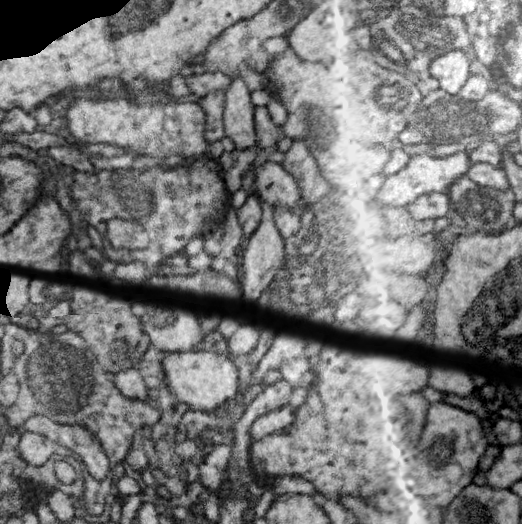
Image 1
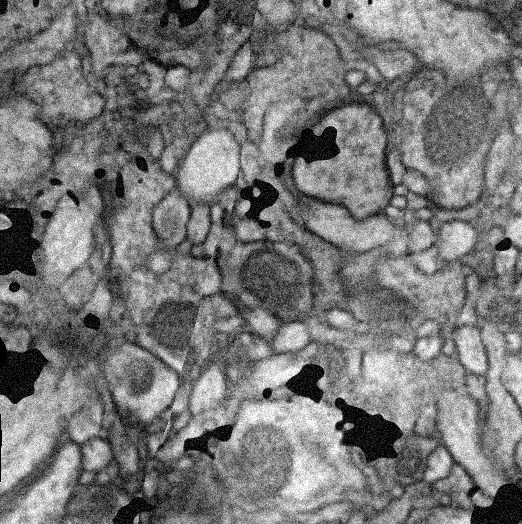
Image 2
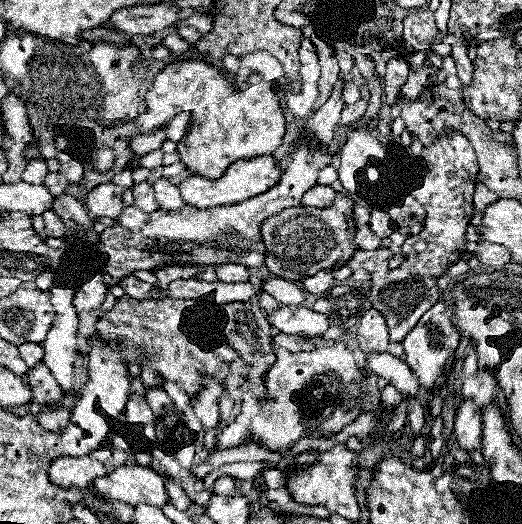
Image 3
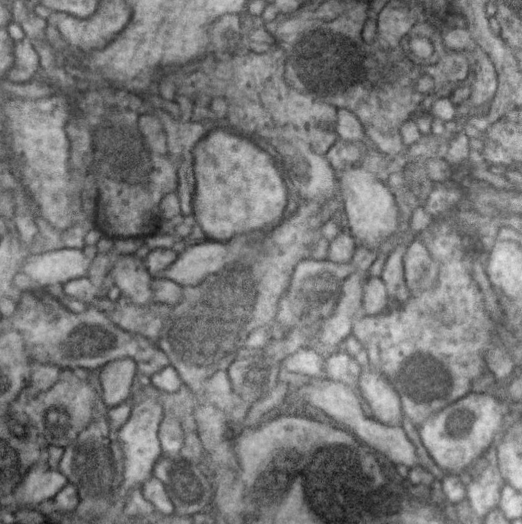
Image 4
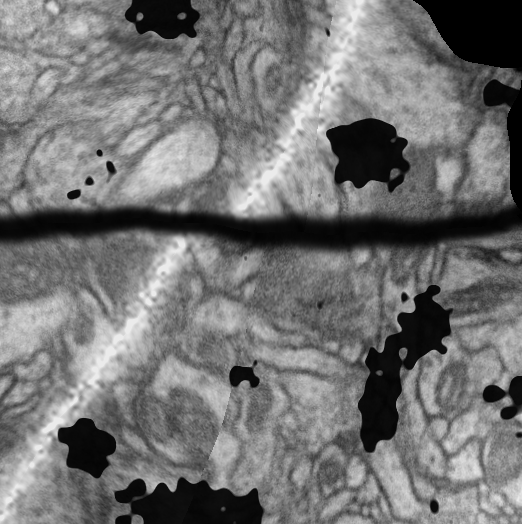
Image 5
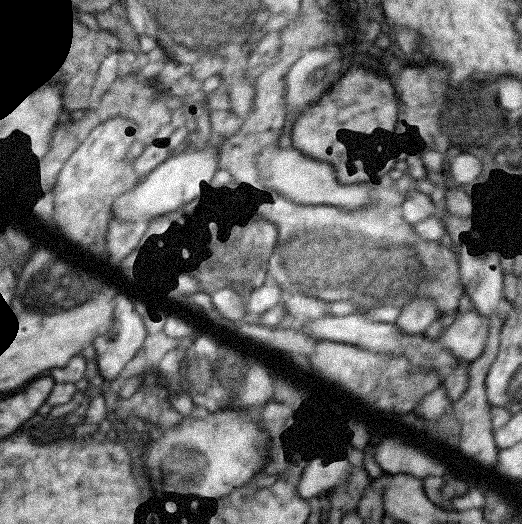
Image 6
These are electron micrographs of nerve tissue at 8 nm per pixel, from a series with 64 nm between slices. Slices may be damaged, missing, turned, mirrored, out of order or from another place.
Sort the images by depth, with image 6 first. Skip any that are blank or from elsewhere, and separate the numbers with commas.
6, 5, 3, 2, 4, 1

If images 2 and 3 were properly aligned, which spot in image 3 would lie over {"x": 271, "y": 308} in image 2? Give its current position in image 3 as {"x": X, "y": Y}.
{"x": 310, "y": 268}

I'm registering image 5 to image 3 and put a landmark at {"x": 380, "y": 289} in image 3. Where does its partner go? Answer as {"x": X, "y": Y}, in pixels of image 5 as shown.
{"x": 149, "y": 249}

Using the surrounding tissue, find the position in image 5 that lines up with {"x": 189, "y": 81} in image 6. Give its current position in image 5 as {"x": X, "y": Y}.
{"x": 173, "y": 58}

